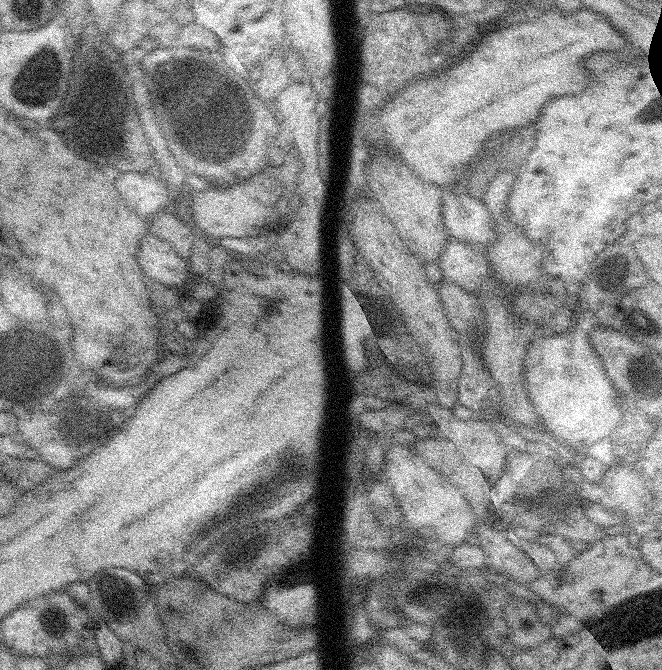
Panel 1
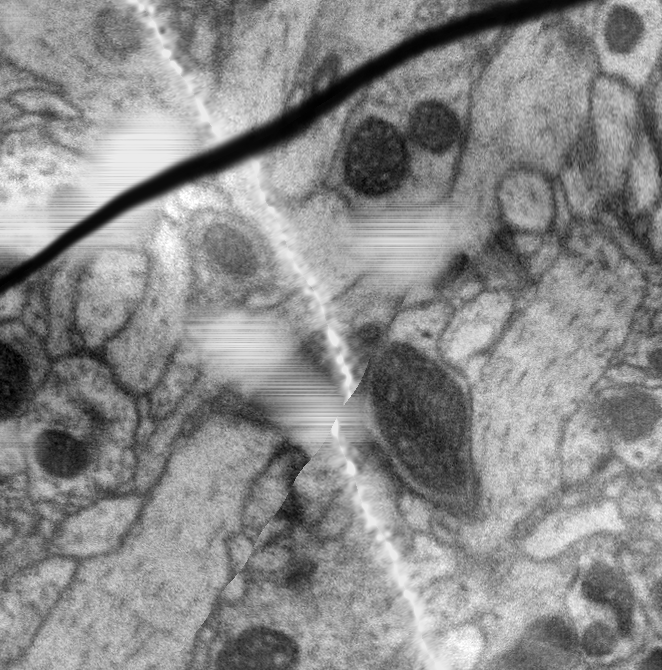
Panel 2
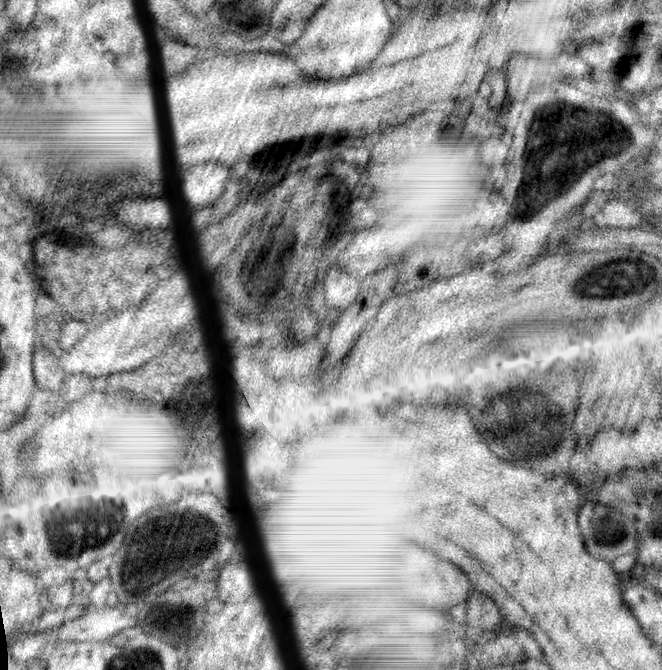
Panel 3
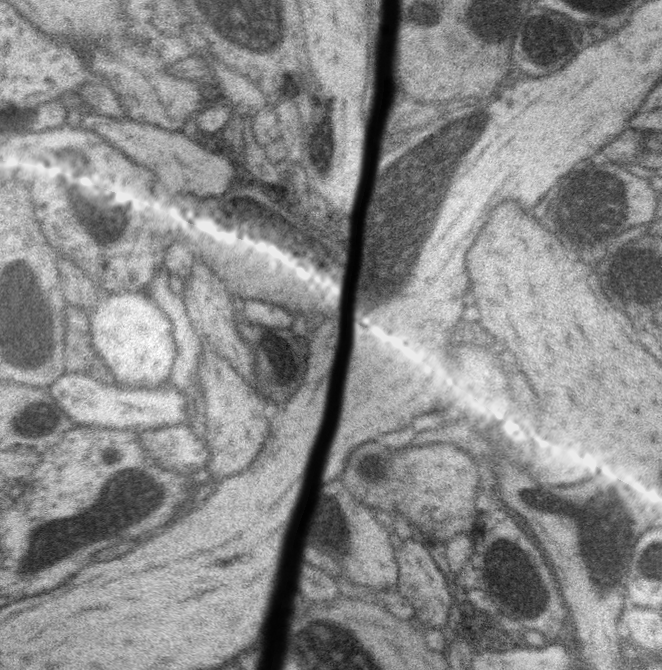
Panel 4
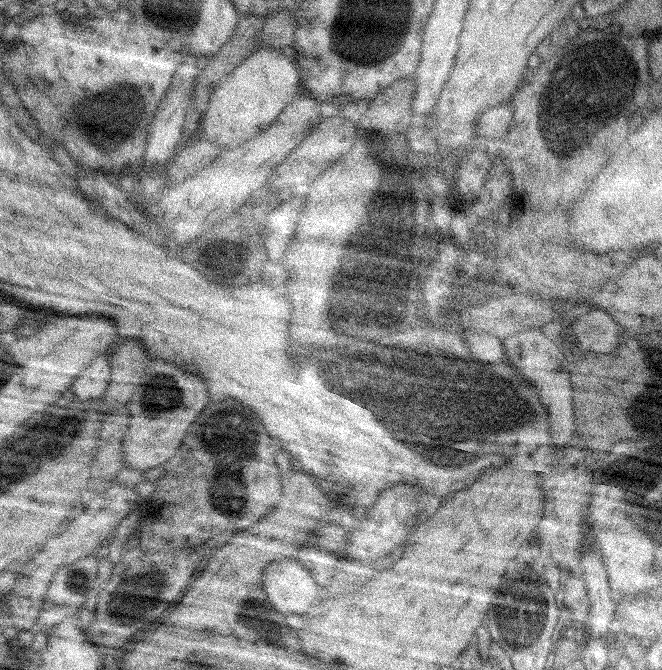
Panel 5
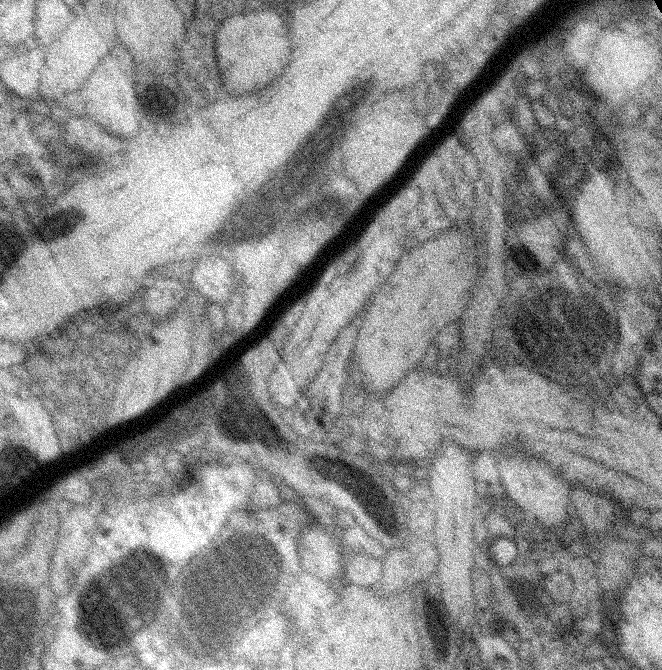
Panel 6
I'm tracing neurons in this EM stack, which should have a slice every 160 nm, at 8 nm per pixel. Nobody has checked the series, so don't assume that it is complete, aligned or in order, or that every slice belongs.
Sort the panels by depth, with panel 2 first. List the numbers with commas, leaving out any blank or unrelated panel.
2, 5, 4, 1, 3, 6

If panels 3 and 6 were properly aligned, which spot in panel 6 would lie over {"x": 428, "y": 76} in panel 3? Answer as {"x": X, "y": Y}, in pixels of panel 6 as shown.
{"x": 345, "y": 72}

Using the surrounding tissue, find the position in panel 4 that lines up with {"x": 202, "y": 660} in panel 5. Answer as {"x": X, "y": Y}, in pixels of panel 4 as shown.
{"x": 601, "y": 552}

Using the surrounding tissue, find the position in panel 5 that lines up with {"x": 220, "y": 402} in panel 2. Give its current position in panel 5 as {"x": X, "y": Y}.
{"x": 368, "y": 179}

